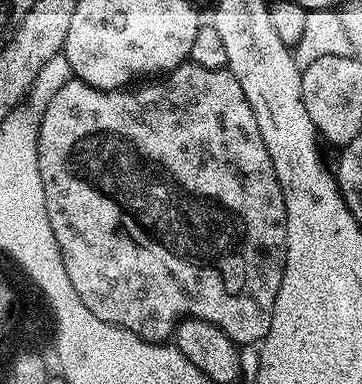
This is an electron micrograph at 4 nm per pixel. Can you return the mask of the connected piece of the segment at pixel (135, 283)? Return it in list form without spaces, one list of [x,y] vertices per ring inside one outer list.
[[[186,63],[180,65],[179,68],[168,74],[167,79],[162,85],[149,85],[153,83],[145,83],[142,89],[138,87],[130,88],[128,91],[110,91],[107,89],[96,89],[88,85],[85,81],[71,79],[56,96],[52,98],[49,105],[44,108],[44,117],[39,123],[39,140],[37,143],[37,154],[39,155],[39,167],[41,168],[41,177],[45,180],[45,206],[49,212],[49,222],[51,223],[51,231],[55,235],[57,245],[61,249],[61,258],[63,265],[67,267],[67,277],[71,279],[71,285],[75,287],[77,297],[87,307],[87,311],[91,311],[91,315],[95,315],[99,320],[105,322],[110,327],[126,329],[127,332],[133,333],[137,337],[141,337],[144,341],[156,341],[165,343],[174,336],[175,330],[182,321],[188,317],[197,317],[200,321],[211,323],[215,327],[219,327],[229,336],[232,341],[237,342],[238,346],[245,345],[256,346],[265,340],[267,331],[271,331],[271,319],[275,311],[275,299],[279,295],[279,287],[283,283],[283,275],[285,274],[285,248],[287,247],[287,227],[285,226],[285,196],[281,190],[279,179],[275,175],[275,167],[271,155],[267,151],[267,147],[263,143],[263,135],[259,129],[257,116],[253,113],[251,103],[247,103],[247,95],[243,95],[243,87],[239,83],[239,79],[228,68],[218,67],[216,69],[208,69],[206,65],[195,65]]]

